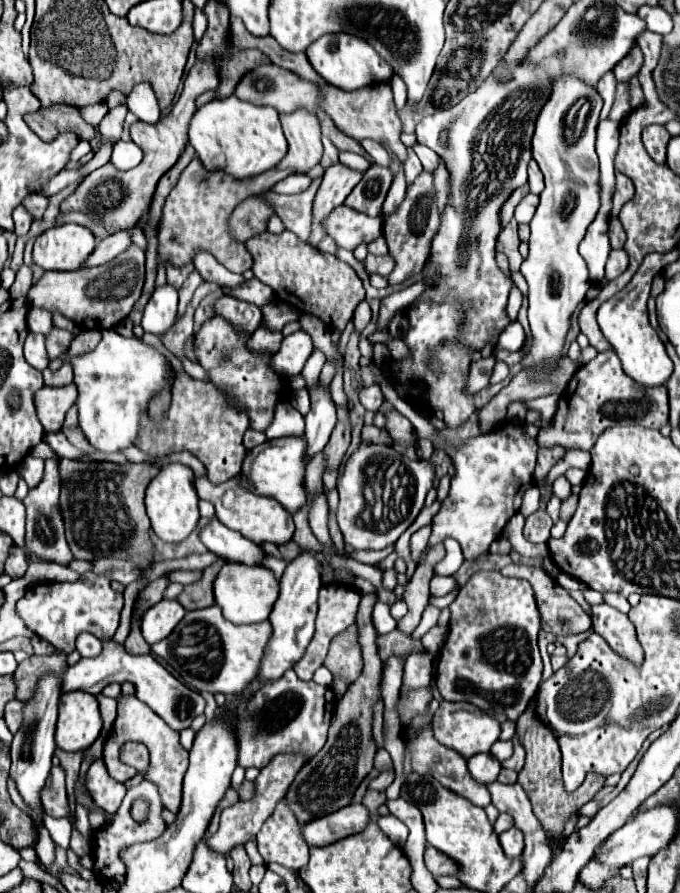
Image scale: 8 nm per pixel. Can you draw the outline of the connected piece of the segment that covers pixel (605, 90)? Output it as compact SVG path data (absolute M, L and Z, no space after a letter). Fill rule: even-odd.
M608 72L606 76L602 76L602 80L596 84L596 90L598 90L598 94L602 96L602 102L604 102L602 112L600 112L600 120L604 120L604 118L608 118L608 112L610 112L610 108L614 104L614 90L616 90L614 74Z

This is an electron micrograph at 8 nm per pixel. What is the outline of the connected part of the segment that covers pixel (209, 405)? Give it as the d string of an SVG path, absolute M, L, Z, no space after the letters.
M174 372L170 392L174 400L160 422L150 420L148 412L140 418L142 430L136 436L134 446L150 454L154 460L168 456L170 452L188 450L206 466L208 480L212 484L222 484L238 476L242 460L248 454L248 450L242 446L242 436L248 430L248 418L244 410L230 408L228 398L222 392L216 392L216 388L192 378L186 372Z

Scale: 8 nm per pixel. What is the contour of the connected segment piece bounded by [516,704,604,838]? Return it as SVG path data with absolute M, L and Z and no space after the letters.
M532 704L518 718L516 726L518 726L518 738L520 738L522 746L526 748L526 766L518 774L518 784L526 790L528 798L532 802L534 814L542 822L546 832L552 838L560 838L566 818L570 814L578 812L588 800L594 798L594 794L604 786L604 776L586 776L584 784L580 786L580 792L566 792L564 790L564 782L562 782L562 766L560 766L558 742L554 740L554 734L544 724L540 724L540 720L534 716Z

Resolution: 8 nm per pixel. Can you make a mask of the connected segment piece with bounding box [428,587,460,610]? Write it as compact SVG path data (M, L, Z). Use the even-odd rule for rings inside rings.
M457 587L456 590L453 590L452 592L450 592L450 594L442 597L434 597L430 595L428 602L442 610L443 608L448 607L455 600L459 589L460 587Z

